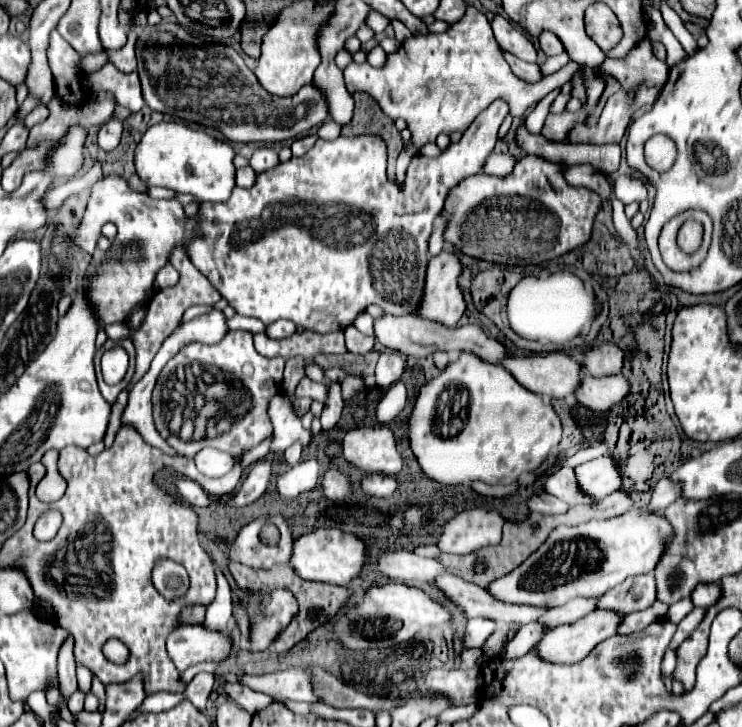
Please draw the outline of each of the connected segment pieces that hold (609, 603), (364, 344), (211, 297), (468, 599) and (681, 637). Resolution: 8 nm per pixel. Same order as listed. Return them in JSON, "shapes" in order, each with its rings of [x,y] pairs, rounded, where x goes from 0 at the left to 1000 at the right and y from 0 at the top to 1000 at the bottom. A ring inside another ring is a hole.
{"shapes":[[[[881,791],[846,794],[833,807],[822,810],[806,824],[806,838],[822,838],[833,846],[868,840],[881,829]]],[[[469,447],[469,450],[464,453],[464,458],[466,458],[466,477],[469,477],[472,486],[485,486],[485,488],[491,488],[491,486],[496,486],[496,483],[504,480],[504,464],[485,458],[477,447]]],[[[237,343],[232,351],[232,365],[237,367],[237,373],[243,376],[243,387],[235,392],[235,395],[224,395],[224,398],[216,398],[210,400],[202,414],[199,414],[199,431],[197,431],[197,442],[191,444],[191,450],[178,461],[178,469],[181,469],[181,477],[183,477],[183,516],[175,527],[175,532],[191,521],[191,516],[199,510],[202,505],[202,497],[208,494],[208,488],[213,486],[218,469],[237,453],[237,447],[243,444],[245,439],[245,431],[256,422],[256,420],[288,420],[294,417],[299,409],[296,403],[283,392],[283,387],[253,359],[251,348],[245,343]]],[[[598,788],[588,794],[582,802],[598,821],[620,835],[620,840],[628,846],[628,851],[639,849],[655,849],[668,857],[717,857],[728,846],[733,846],[736,838],[714,838],[714,835],[698,835],[698,832],[677,832],[677,827],[666,827],[655,810],[628,802],[625,796]]],[[[937,835],[914,860],[911,871],[908,872],[903,886],[903,893],[912,893],[915,887],[930,875],[933,868],[941,862],[946,854],[951,838],[946,835]]]]}

